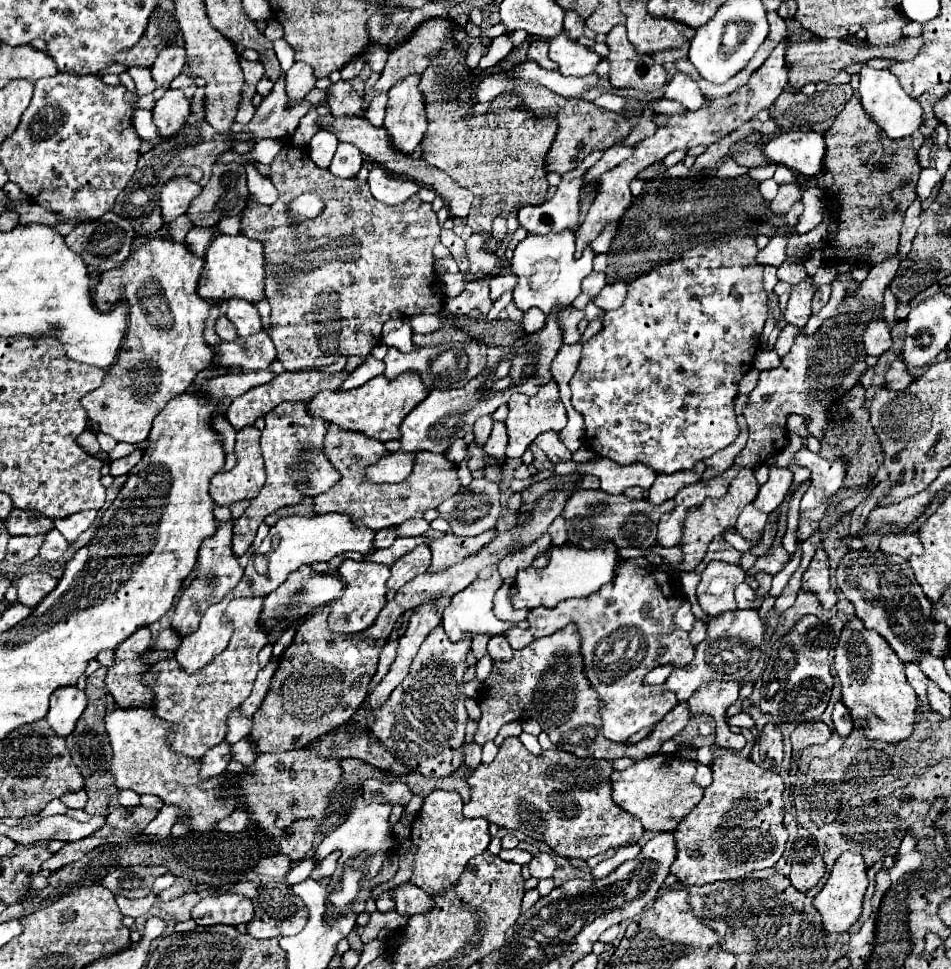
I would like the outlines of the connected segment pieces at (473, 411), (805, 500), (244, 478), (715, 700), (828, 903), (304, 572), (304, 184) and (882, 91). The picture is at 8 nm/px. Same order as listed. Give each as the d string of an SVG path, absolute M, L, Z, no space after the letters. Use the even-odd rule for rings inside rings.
M550 313L546 319L544 329L518 339L512 347L490 347L488 349L488 365L486 369L470 379L466 387L462 389L434 389L430 395L402 421L402 447L392 453L390 457L380 459L376 465L370 465L366 471L368 481L372 483L400 483L408 473L412 471L414 453L418 451L432 451L432 453L444 453L456 439L464 437L466 431L474 427L474 423L494 413L500 405L504 405L514 393L536 393L538 385L544 385L550 373L550 363L558 349L562 347L562 331L556 323L556 313Z
M802 447L800 451L796 451L792 455L790 463L808 467L812 471L812 477L810 477L812 483L802 497L800 513L816 509L820 503L824 503L828 497L832 497L838 489L842 489L842 479L844 479L844 469L846 469L844 459L826 461L826 459L818 457L816 453L812 453L808 447Z
M248 425L236 433L236 465L226 473L216 473L210 481L210 495L218 505L252 499L262 489L264 459L260 451L260 431Z
M712 681L710 685L702 685L700 691L696 691L688 701L690 701L690 713L708 713L714 717L716 723L724 723L726 709L736 703L740 695L742 685L734 681Z
M848 851L842 853L836 859L836 863L834 863L834 867L826 879L826 885L814 897L814 907L822 915L824 929L828 929L832 933L846 931L862 913L862 897L866 893L866 887L868 887L868 877L866 877L866 865L864 865L862 855L848 853Z
M302 565L300 569L296 569L294 573L290 573L288 579L274 593L270 593L266 597L260 623L264 623L264 627L268 631L272 631L272 633L282 631L282 629L288 629L290 625L294 625L300 619L304 619L314 607L328 605L330 601L338 599L340 591L342 591L342 581L336 575L330 575L330 573L324 573L324 575L322 573L314 573L310 567Z
M290 139L278 141L282 147L270 163L270 181L280 193L278 201L274 205L260 205L248 199L240 217L240 233L264 245L264 293L272 307L268 335L276 347L276 359L282 361L284 369L326 367L340 355L368 355L380 343L384 321L438 313L444 293L432 267L432 247L440 239L440 225L432 205L412 195L404 203L388 207L372 197L368 181L358 177L332 179L328 169L320 169L310 161L304 147L296 147ZM302 193L318 193L324 199L324 211L316 219L292 225L288 217L290 201Z
M862 67L860 71L860 101L866 113L876 121L876 125L890 137L890 139L904 139L912 135L920 123L922 123L922 107L916 99L906 95L906 91L900 87L894 73L888 69L870 69Z

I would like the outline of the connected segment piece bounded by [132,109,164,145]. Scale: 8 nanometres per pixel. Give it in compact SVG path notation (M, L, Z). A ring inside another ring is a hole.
M136 109L136 111L134 111L134 117L132 117L132 125L134 125L136 133L138 133L142 139L150 141L152 145L158 145L160 141L164 141L164 137L160 137L160 135L156 133L156 127L154 127L154 123L152 123L152 111Z

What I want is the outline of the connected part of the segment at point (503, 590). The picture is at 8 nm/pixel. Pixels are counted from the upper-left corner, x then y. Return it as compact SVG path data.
M505 579L503 585L497 591L494 599L493 611L496 617L502 621L517 623L526 620L528 609L515 609L509 598L511 589L514 587L514 579Z

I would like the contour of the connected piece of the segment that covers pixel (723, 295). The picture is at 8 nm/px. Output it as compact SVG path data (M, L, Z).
M720 235L712 241L704 241L696 247L692 247L676 261L656 265L646 275L640 275L632 283L628 283L628 293L626 293L624 305L618 309L606 311L602 331L584 343L578 371L570 379L572 407L584 417L584 425L586 425L586 437L584 437L586 447L596 451L600 457L608 457L620 465L644 463L646 467L654 469L656 473L676 473L676 471L692 469L698 461L712 457L716 451L728 447L736 439L738 423L736 423L736 415L734 415L734 399L738 395L738 383L740 383L742 375L752 367L754 355L758 351L758 337L760 337L762 327L768 319L768 299L766 299L766 291L762 287L764 265L760 265L756 261L756 255L758 255L758 247L752 237Z

